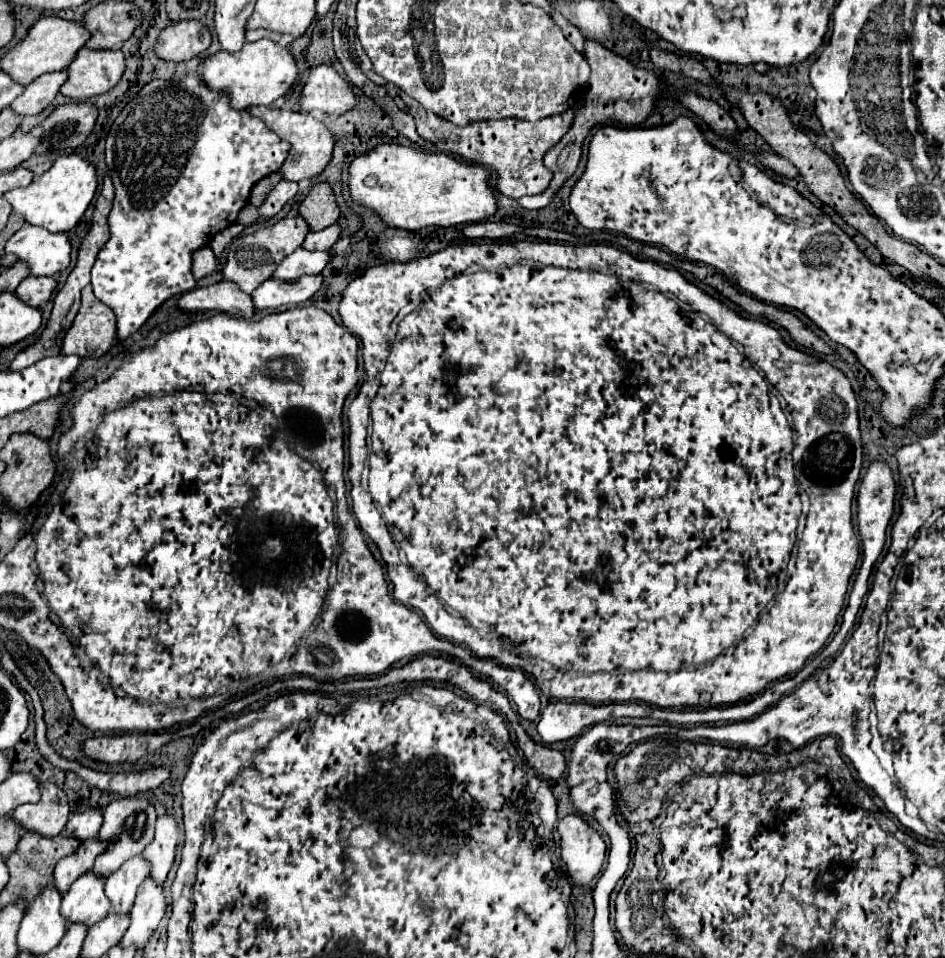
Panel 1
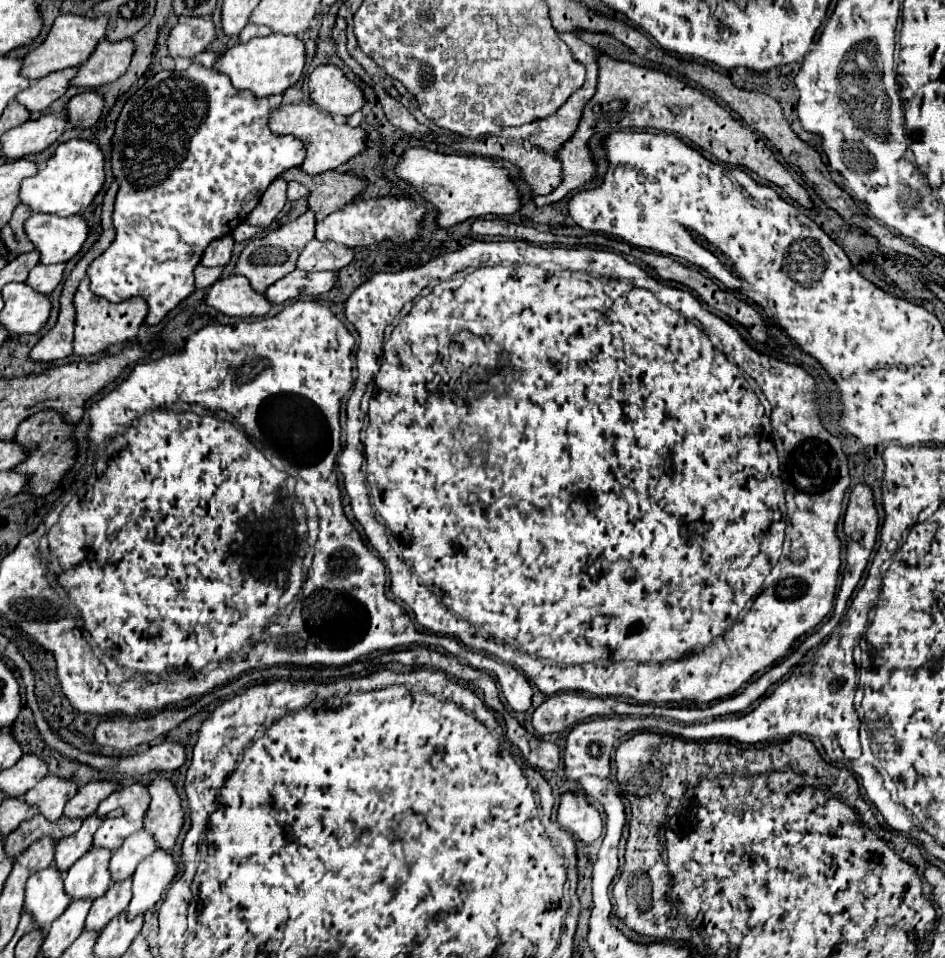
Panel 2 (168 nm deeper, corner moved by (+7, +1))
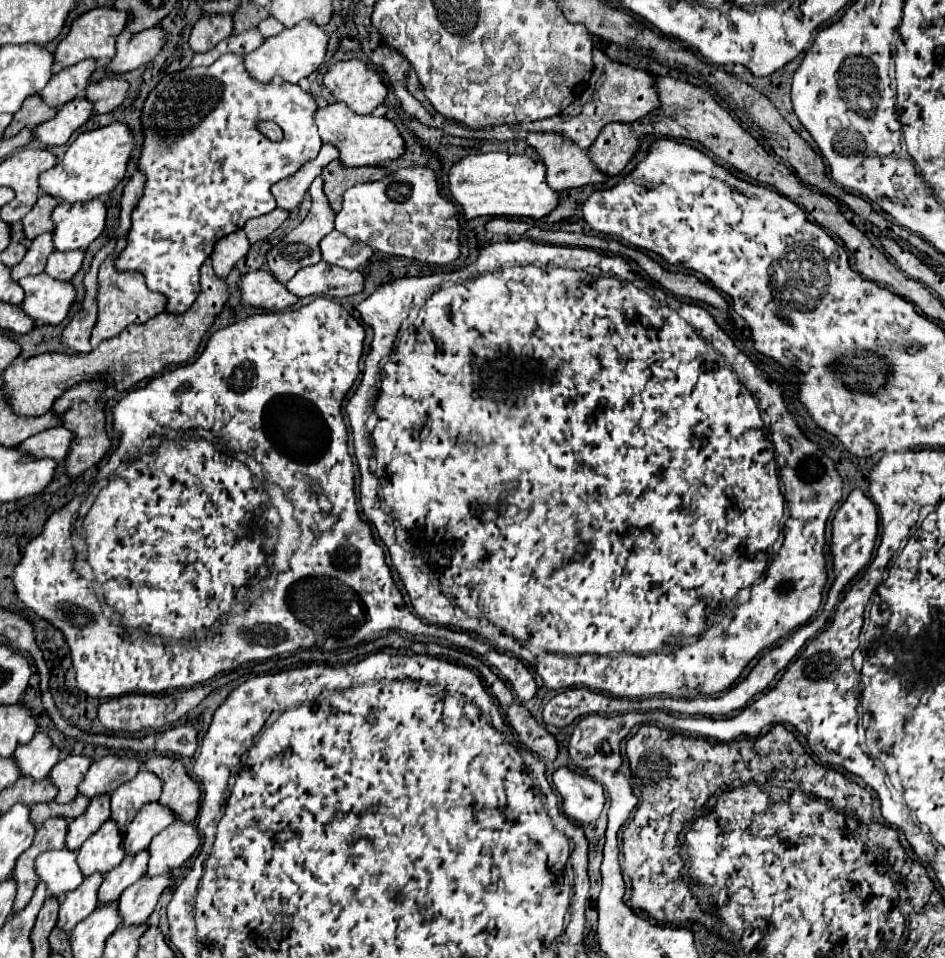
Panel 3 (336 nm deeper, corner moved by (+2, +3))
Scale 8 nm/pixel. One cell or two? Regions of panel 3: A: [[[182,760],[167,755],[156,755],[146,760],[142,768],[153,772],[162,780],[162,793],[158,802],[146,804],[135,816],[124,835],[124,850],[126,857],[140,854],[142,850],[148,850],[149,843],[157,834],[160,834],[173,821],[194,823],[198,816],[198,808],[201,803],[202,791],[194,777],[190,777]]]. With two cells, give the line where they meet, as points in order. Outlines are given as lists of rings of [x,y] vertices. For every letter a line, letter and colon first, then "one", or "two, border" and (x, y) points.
A: two, border (157, 802), (166, 807), (172, 813), (175, 820)

